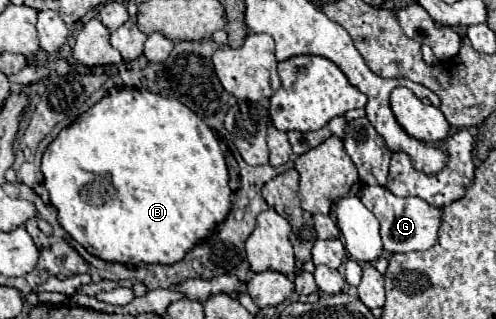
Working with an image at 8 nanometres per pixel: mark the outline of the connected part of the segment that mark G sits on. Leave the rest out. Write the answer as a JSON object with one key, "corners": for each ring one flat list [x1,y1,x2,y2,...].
{"corners":[[366,185,360,201,378,217,384,251,388,253,408,253,408,251,424,251,436,243,438,227,440,227,440,209,430,207,426,201,418,197,396,197,386,187]]}

